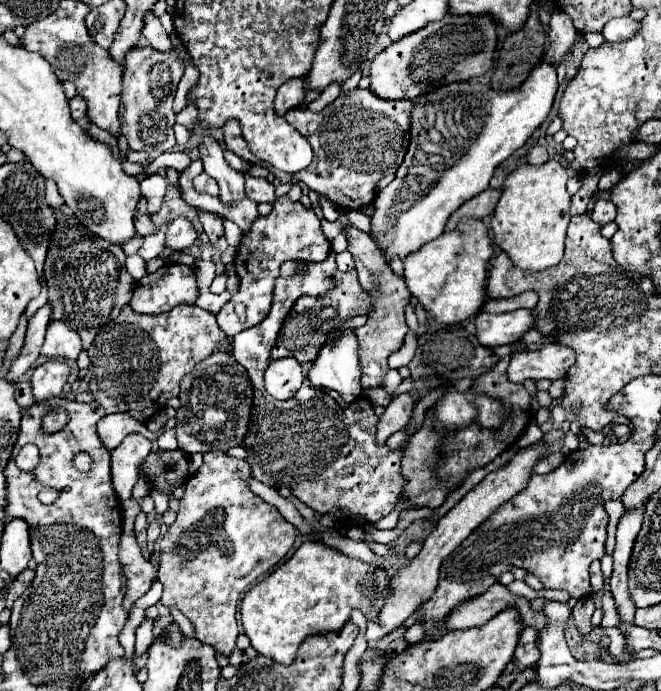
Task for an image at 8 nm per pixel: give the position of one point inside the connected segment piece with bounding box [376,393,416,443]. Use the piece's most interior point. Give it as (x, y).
(399, 412)

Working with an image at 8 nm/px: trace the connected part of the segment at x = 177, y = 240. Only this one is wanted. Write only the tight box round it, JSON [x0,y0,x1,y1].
[166,217,198,249]

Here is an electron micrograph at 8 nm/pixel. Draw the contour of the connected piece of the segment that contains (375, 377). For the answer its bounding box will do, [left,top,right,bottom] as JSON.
[346,227,412,391]

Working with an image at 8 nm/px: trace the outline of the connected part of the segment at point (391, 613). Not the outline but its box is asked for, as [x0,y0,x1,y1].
[319,443,546,641]

